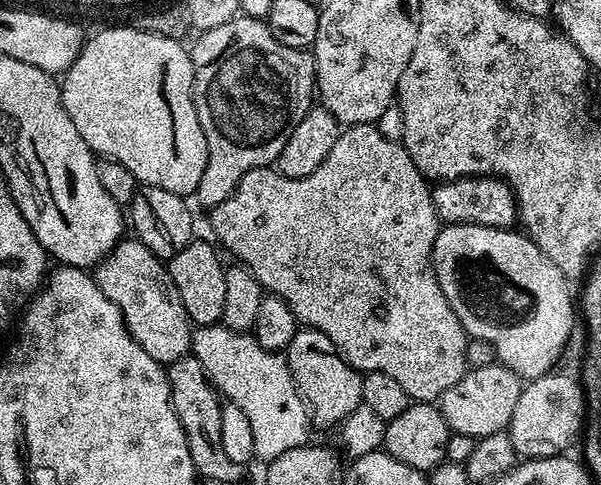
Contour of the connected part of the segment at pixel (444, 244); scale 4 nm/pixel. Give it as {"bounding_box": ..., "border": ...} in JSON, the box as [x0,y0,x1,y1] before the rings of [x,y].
{"bounding_box":[431,224,577,382],"border":[[[448,224],[439,229],[435,249],[431,255],[431,262],[435,266],[437,282],[445,294],[449,306],[453,306],[453,314],[457,314],[457,318],[463,329],[467,331],[468,337],[475,339],[476,336],[477,339],[484,340],[495,351],[494,359],[498,363],[505,365],[509,370],[513,370],[527,382],[550,373],[556,367],[554,364],[558,362],[559,355],[562,354],[563,347],[566,346],[567,339],[570,338],[571,331],[575,328],[577,304],[574,299],[571,301],[572,285],[569,283],[567,276],[561,274],[561,270],[557,270],[557,266],[553,266],[553,262],[549,262],[549,258],[545,258],[545,254],[541,254],[541,250],[532,242],[530,236],[515,228],[494,228],[493,226],[481,226],[480,224]]]}

